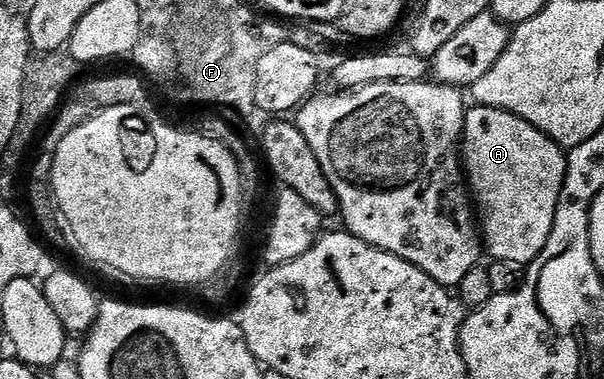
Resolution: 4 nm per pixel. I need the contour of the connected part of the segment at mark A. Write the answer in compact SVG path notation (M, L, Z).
M470 106L465 113L463 136L463 170L475 200L475 211L479 216L479 230L483 236L483 247L490 260L511 261L528 265L543 253L555 225L555 211L559 195L563 193L565 161L567 155L558 143L551 141L539 129L517 115L494 107Z

